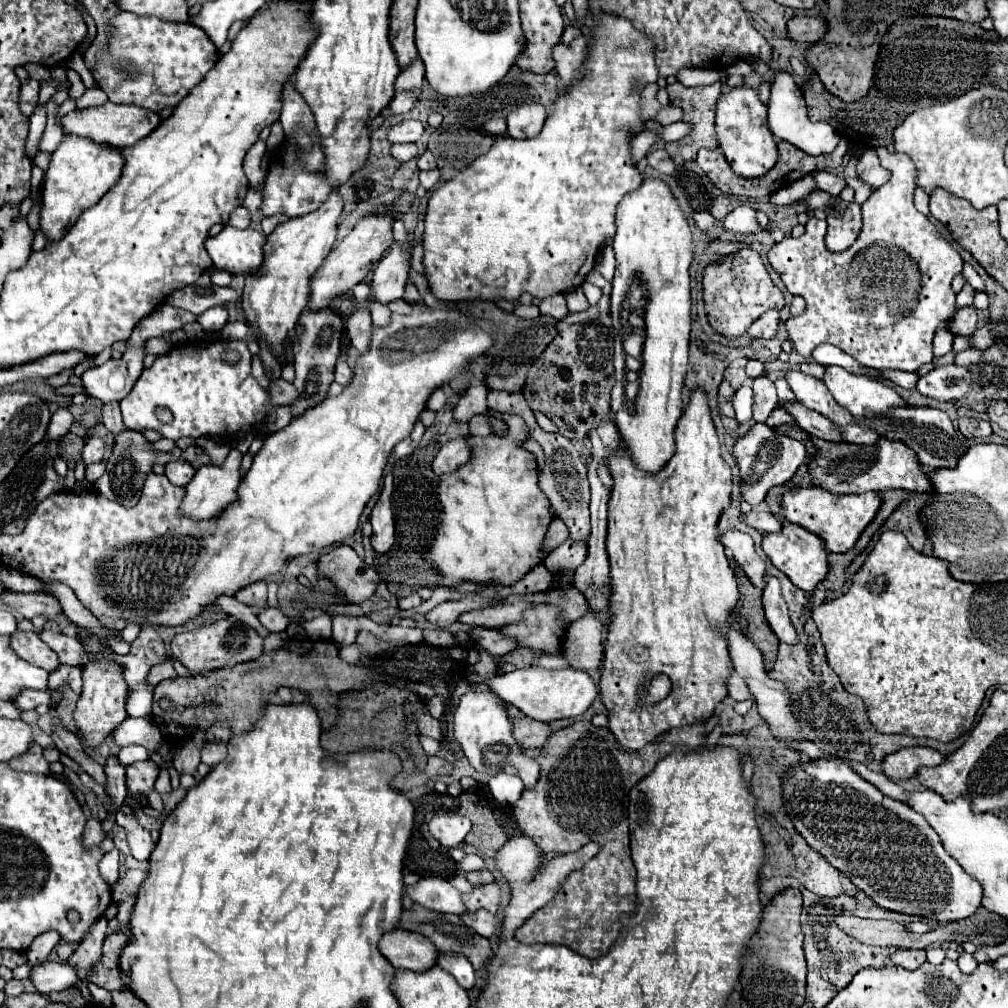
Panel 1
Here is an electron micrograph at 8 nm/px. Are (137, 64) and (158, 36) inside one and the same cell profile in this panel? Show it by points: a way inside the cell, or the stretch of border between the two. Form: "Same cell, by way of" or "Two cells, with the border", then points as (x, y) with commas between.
Same cell, by way of (140, 48)

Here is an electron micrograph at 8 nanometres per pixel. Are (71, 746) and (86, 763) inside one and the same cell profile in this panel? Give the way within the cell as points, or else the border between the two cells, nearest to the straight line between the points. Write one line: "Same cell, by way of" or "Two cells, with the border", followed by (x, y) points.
Same cell, by way of (77, 754)

